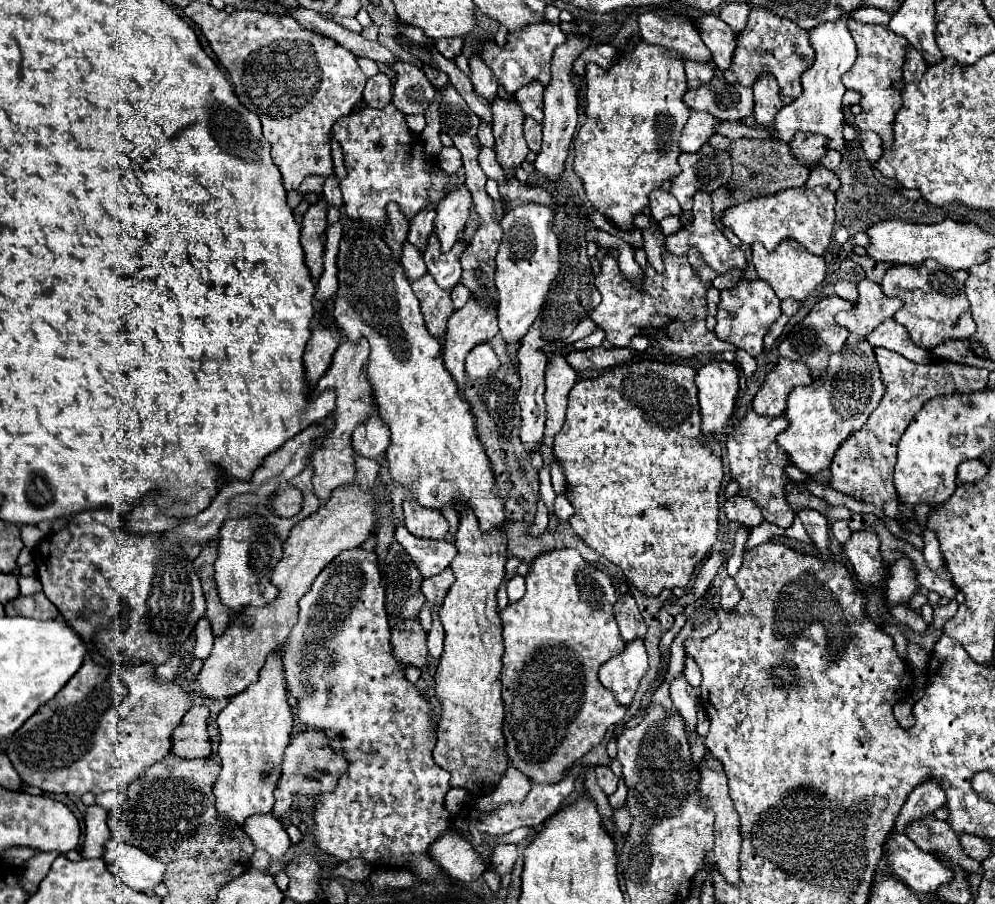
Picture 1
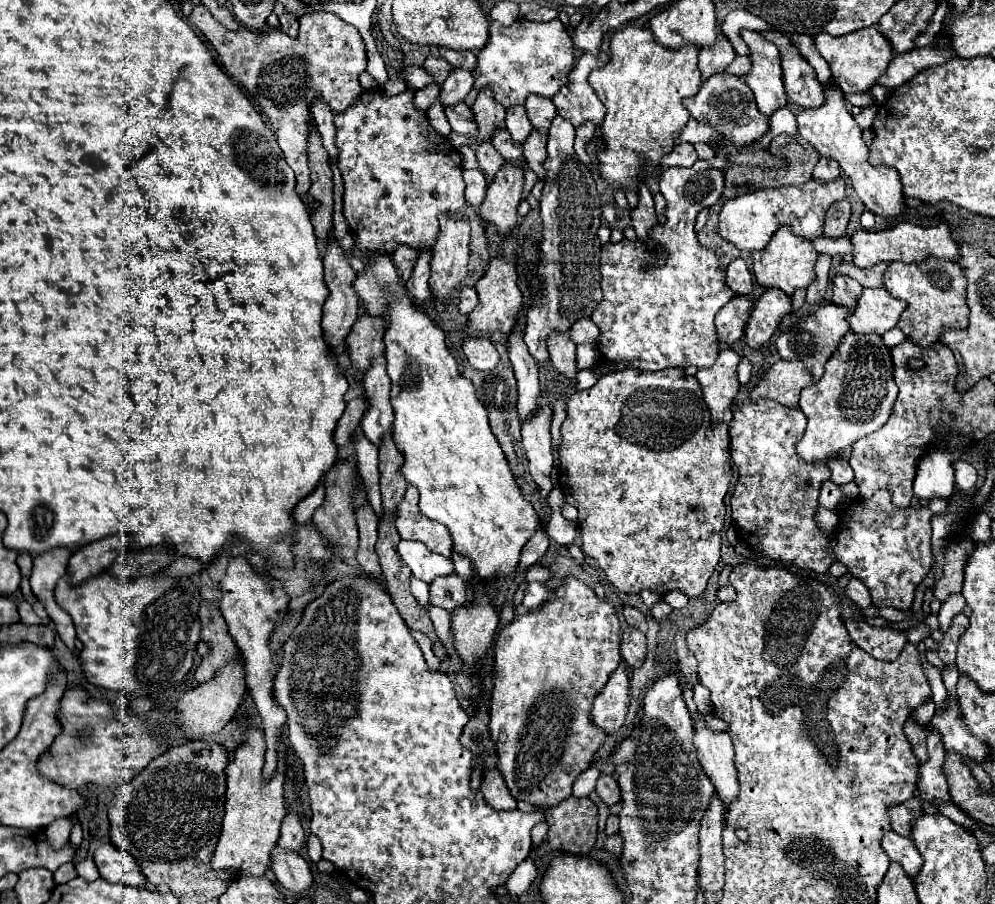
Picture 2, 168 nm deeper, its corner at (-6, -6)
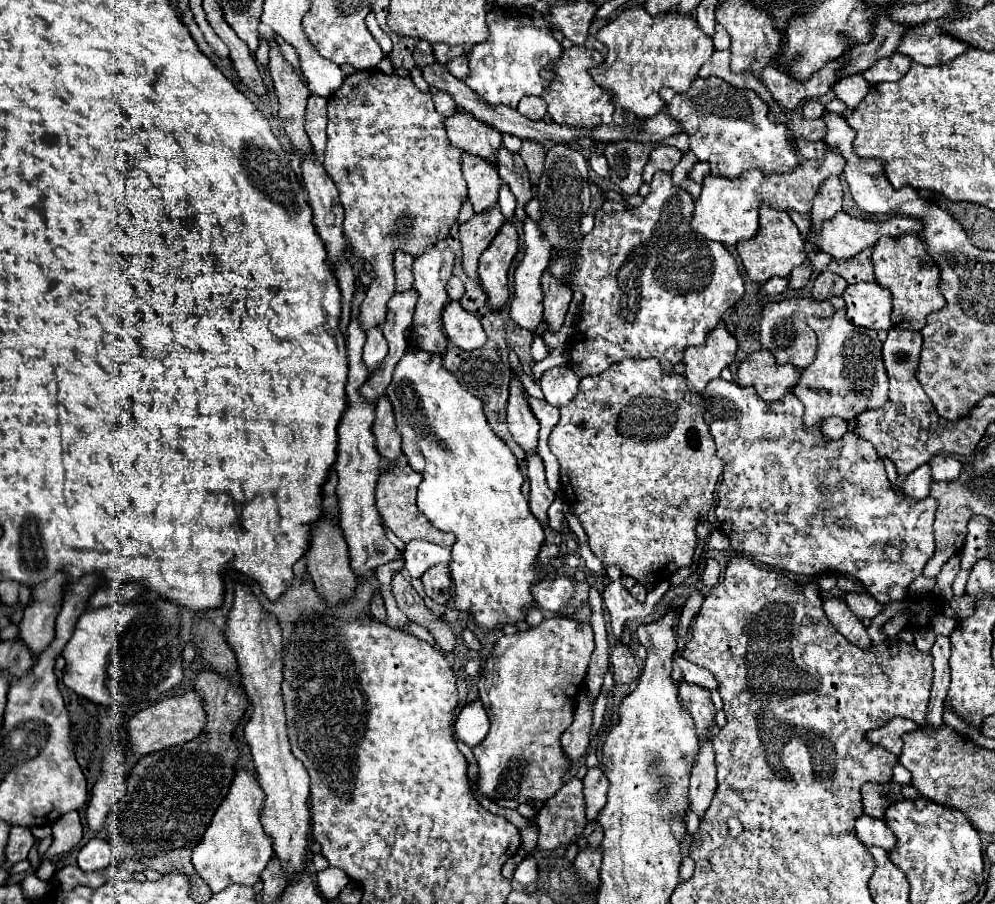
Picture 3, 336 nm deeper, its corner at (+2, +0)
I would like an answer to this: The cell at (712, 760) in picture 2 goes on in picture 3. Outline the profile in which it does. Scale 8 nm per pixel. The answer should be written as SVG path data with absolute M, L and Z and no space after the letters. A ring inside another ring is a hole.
M686 679L680 681L679 697L681 703L686 705L686 709L690 711L692 719L696 721L696 733L700 737L700 733L704 733L704 729L712 729L712 733L716 731L716 723L714 723L714 705L710 701L710 691L700 687L700 685L690 684ZM682 686L690 687L690 692L683 692Z

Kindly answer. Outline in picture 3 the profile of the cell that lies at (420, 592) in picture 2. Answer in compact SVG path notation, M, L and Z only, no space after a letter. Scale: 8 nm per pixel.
M356 279L356 293L350 301L352 305L352 317L346 329L346 347L348 347L348 385L346 385L346 395L350 401L348 411L344 413L340 427L338 427L338 459L336 459L336 471L338 471L338 499L340 499L340 529L344 533L344 539L348 543L348 553L350 553L350 567L356 573L356 577L370 577L374 569L379 566L394 561L398 557L398 549L386 539L384 527L382 527L382 517L374 505L374 487L378 481L378 463L380 455L376 451L376 441L372 435L372 425L374 425L374 405L368 403L360 395L360 387L364 381L370 377L368 367L362 361L362 347L366 341L366 333L358 323L358 313L360 313L360 303L364 301L366 289L362 287L360 279Z

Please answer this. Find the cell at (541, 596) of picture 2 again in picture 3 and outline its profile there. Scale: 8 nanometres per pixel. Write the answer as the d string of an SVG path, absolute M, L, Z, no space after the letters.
M568 577L544 579L532 587L532 595L536 597L538 607L552 613L560 613L562 607L566 607L574 597L574 583Z

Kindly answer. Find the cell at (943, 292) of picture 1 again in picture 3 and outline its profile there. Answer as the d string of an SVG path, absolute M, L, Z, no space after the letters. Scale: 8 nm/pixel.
M918 235L902 237L880 237L872 247L872 265L876 283L892 291L892 327L894 329L916 329L926 325L926 317L944 307L944 297L938 291L938 269L932 257L928 257Z

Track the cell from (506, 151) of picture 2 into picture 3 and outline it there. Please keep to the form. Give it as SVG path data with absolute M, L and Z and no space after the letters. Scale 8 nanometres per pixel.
M506 147L500 149L500 179L510 187L516 197L516 221L524 223L526 219L526 203L532 199L532 183L528 181L528 171L520 155L510 153Z

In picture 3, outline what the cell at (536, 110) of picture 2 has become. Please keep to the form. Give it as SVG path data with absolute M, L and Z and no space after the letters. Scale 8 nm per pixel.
M522 97L518 103L518 113L532 119L532 121L540 121L546 115L546 105L542 97Z

